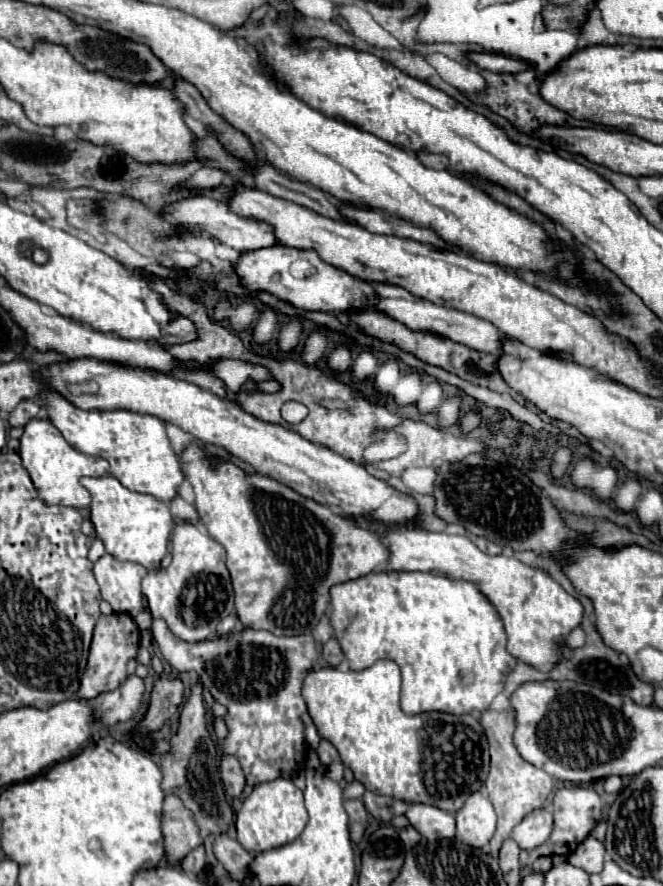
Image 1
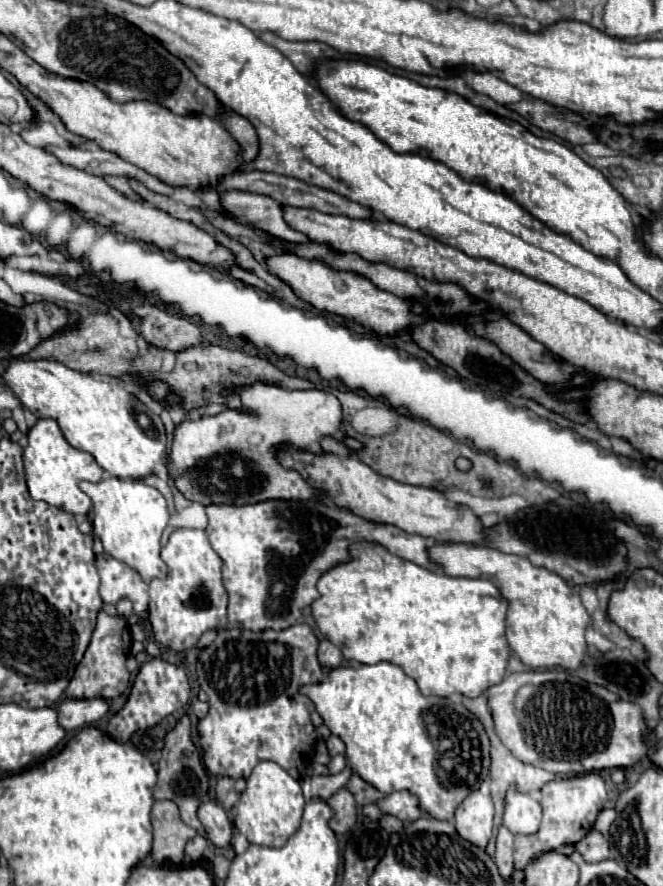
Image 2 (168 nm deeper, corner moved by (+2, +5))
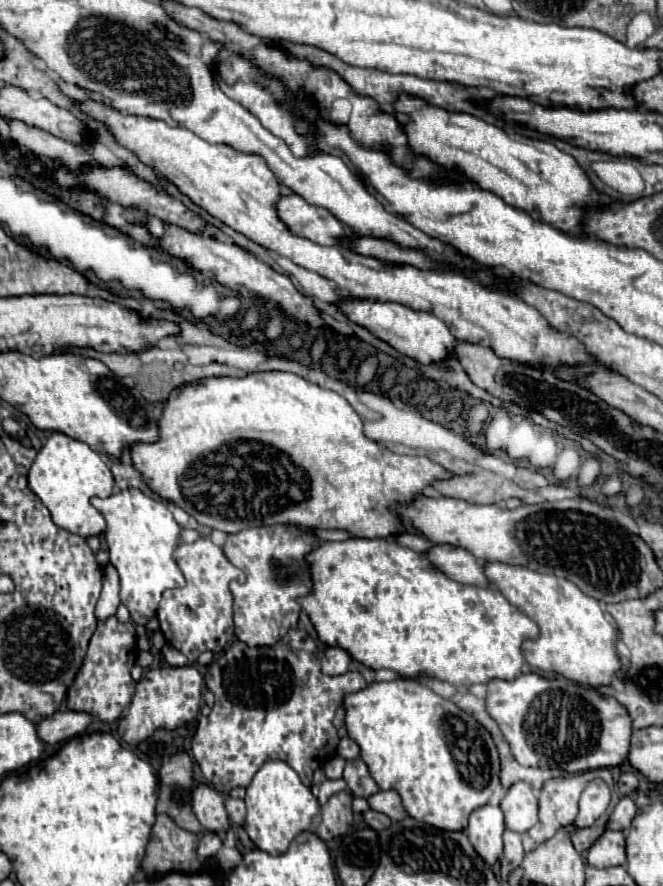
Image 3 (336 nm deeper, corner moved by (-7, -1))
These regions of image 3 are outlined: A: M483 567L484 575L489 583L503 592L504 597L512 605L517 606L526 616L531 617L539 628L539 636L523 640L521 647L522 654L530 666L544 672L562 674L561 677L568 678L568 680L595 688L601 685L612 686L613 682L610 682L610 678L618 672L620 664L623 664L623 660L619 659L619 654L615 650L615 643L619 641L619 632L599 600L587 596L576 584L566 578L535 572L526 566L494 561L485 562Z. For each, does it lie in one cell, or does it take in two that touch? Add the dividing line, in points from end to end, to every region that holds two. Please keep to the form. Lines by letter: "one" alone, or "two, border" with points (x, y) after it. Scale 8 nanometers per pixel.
A: one

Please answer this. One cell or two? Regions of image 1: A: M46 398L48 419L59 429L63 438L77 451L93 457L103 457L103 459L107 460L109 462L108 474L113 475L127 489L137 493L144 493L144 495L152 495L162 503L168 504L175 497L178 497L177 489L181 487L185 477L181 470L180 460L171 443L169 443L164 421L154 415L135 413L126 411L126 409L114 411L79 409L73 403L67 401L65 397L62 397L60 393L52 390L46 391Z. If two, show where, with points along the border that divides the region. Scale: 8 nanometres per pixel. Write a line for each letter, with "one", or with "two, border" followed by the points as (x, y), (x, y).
A: one

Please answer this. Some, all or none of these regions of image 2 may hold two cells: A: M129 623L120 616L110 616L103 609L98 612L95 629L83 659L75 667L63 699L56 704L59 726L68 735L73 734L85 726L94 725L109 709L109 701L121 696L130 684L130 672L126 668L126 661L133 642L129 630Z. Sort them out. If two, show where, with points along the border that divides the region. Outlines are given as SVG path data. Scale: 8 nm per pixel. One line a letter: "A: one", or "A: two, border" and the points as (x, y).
A: two, border (64, 697), (75, 699), (103, 697), (108, 702)

